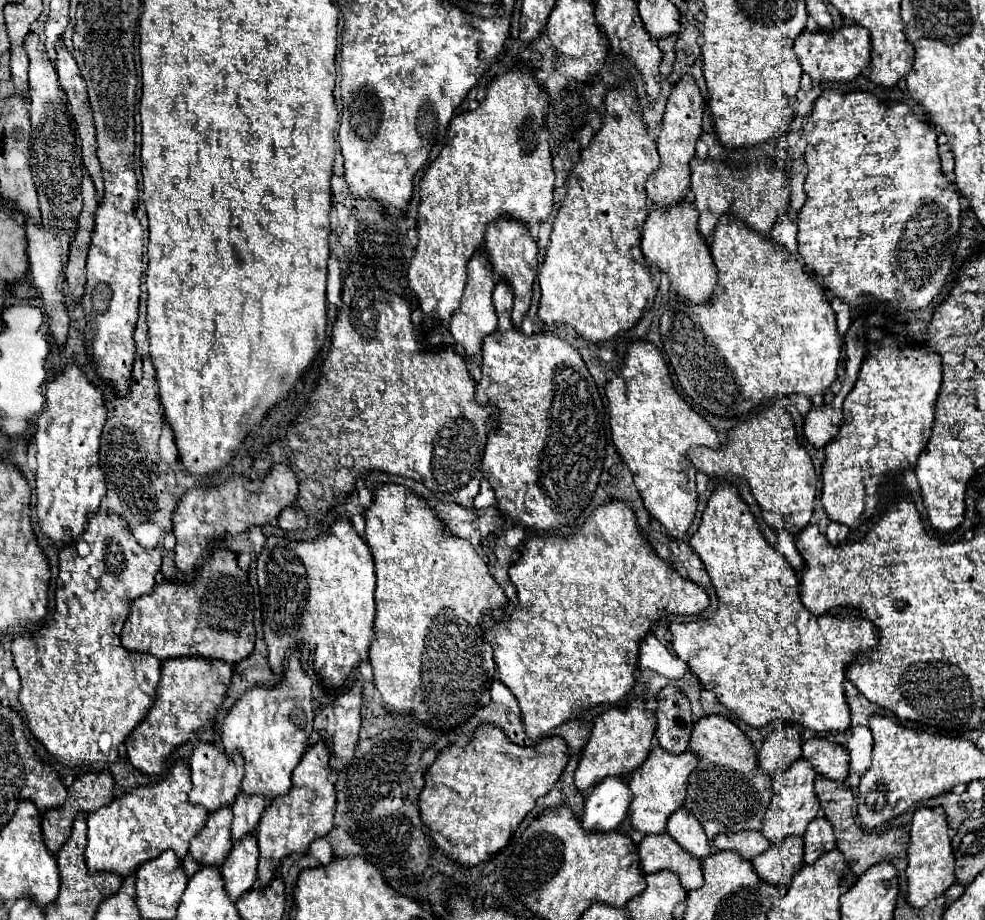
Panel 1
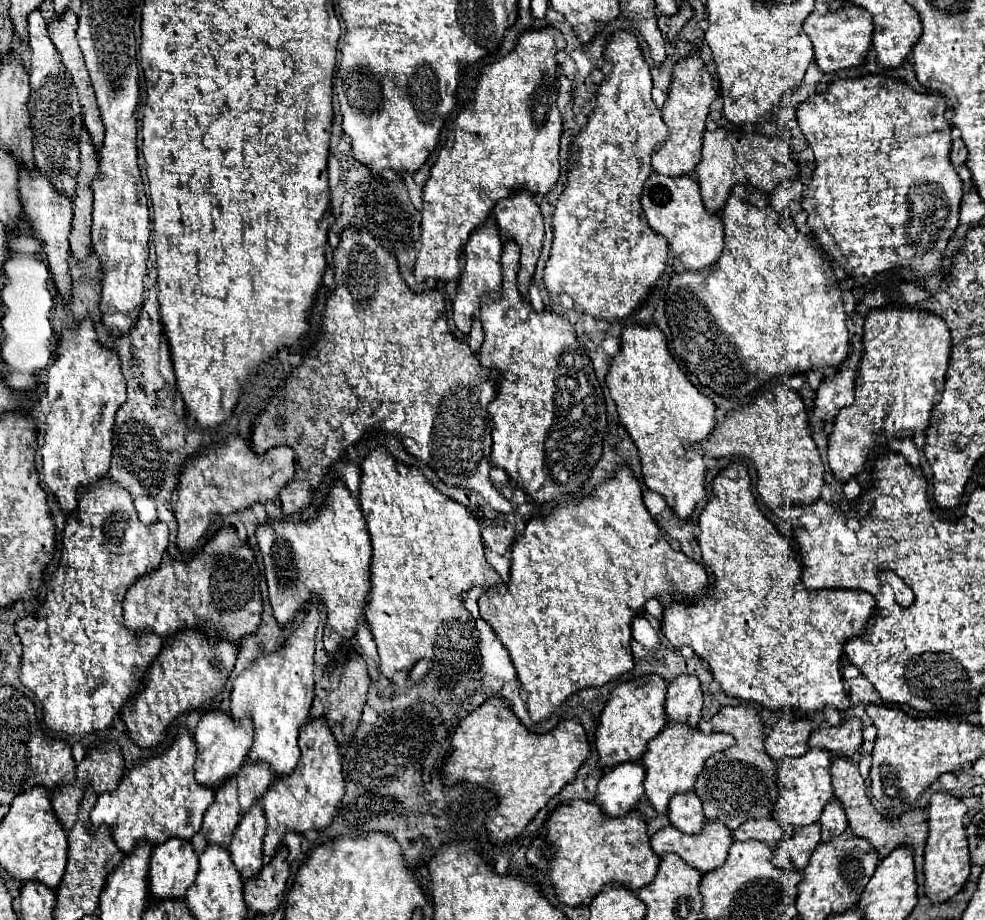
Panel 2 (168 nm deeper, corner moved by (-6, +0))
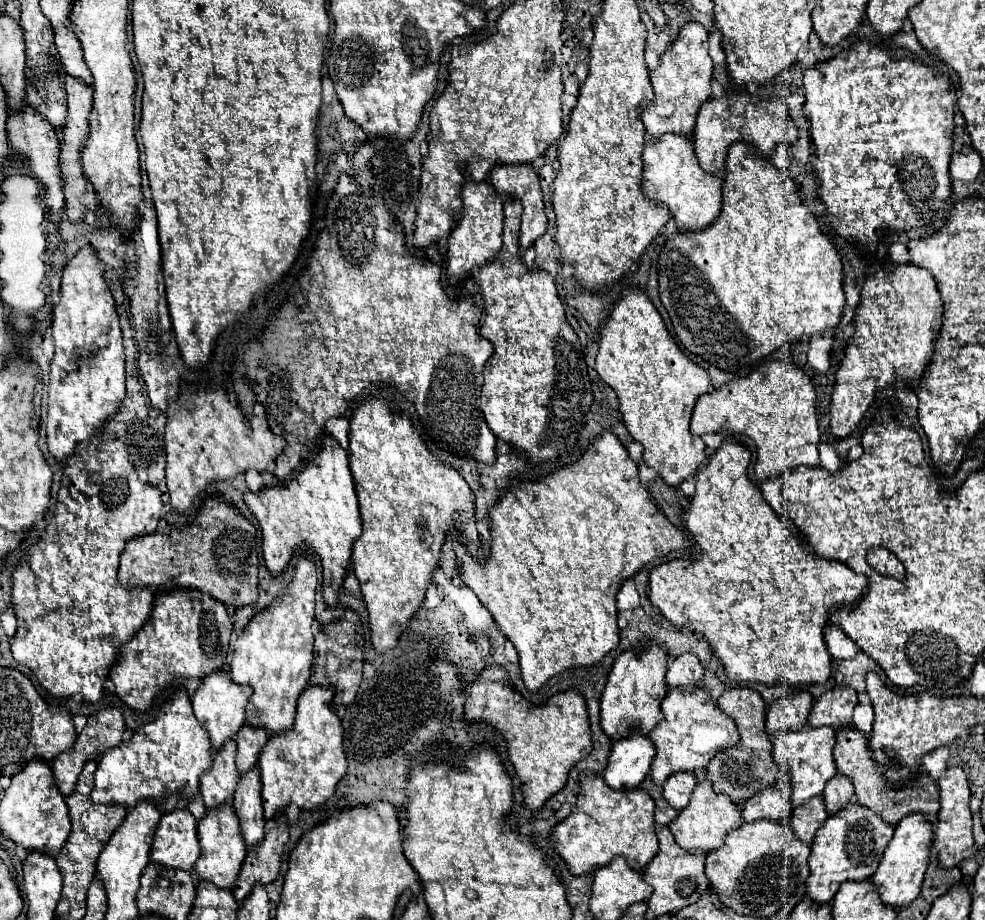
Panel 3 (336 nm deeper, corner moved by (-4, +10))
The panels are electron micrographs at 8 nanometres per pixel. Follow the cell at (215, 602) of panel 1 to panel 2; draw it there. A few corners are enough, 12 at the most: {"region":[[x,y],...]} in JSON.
{"region":[[234,526],[126,592],[124,624],[230,642],[260,622],[260,570]]}

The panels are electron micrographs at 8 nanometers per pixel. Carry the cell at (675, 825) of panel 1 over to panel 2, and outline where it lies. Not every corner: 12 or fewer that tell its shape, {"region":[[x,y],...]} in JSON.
{"region":[[690,790],[668,804],[672,826],[698,834],[704,824],[700,798]]}

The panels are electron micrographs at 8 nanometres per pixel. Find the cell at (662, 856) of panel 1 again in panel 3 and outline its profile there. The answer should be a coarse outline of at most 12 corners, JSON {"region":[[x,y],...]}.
{"region":[[704,770],[688,808],[670,824],[684,850],[712,852],[742,826]]}

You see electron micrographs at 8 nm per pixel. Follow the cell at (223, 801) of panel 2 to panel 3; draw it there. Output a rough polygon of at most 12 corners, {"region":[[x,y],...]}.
{"region":[[236,744],[214,754],[200,778],[206,808],[230,804],[240,772]]}

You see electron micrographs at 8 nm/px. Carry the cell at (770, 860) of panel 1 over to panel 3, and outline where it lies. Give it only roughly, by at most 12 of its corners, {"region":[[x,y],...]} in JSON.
{"region":[[822,796],[794,808],[792,830],[810,844],[828,812]]}

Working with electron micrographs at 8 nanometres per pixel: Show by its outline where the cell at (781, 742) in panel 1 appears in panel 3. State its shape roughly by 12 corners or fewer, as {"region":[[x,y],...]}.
{"region":[[808,692],[792,694],[770,706],[766,730],[798,732],[812,710]]}

